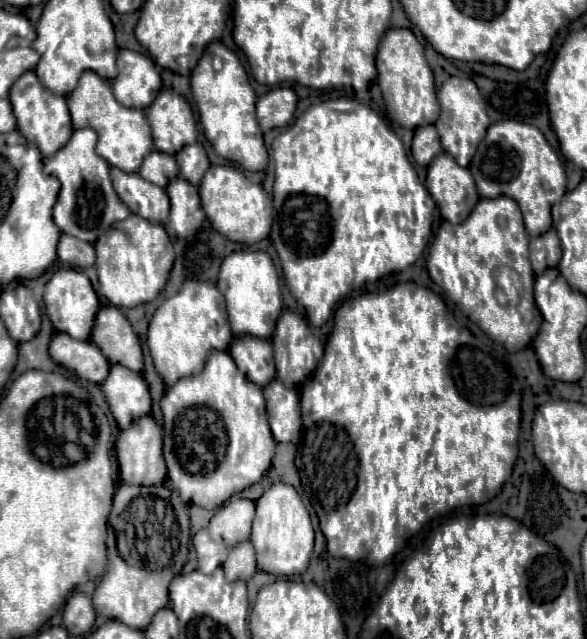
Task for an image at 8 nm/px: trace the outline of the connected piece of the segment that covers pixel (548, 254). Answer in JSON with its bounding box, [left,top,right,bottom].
[529,229,561,275]

